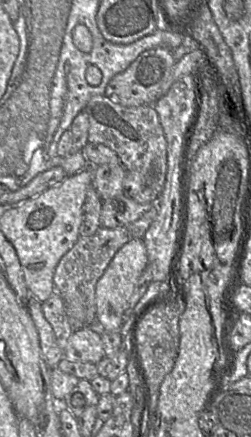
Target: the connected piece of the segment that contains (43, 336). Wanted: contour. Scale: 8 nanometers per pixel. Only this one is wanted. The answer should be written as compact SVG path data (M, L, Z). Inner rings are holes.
M32 296L28 299L29 312L39 334L43 359L50 368L54 368L64 357L64 350L58 345L53 328L44 317L41 305L42 303Z

